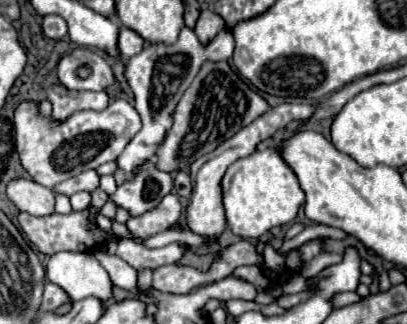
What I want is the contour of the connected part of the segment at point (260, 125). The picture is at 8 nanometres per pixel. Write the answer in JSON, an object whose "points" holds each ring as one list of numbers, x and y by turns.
{"points":[[284,102,267,110,263,116,259,116,257,120,253,120,249,126,241,128,233,138,225,140,221,146,217,146,213,152,201,156,199,160,193,162,191,166,191,180,193,180,193,196,187,208,187,224,193,232,197,234,207,234,209,238,217,238,223,228,225,228,225,208,223,208,223,188,221,188,221,180,227,172,227,168,239,160,245,158,249,154,255,152,257,144,271,138,277,130,285,128,285,124,289,124,291,120,299,120,299,118,309,118,313,114,313,106,297,102]]}

